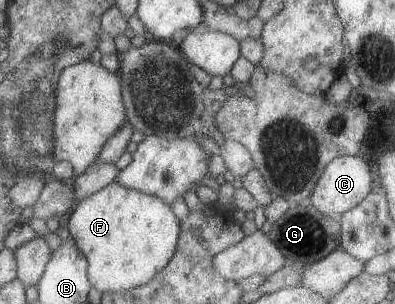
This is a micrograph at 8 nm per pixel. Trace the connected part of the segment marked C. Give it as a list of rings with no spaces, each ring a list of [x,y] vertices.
[[[342,156],[333,159],[321,175],[313,194],[310,196],[313,206],[323,215],[339,218],[345,211],[357,207],[371,192],[371,167],[365,158],[358,156]]]

